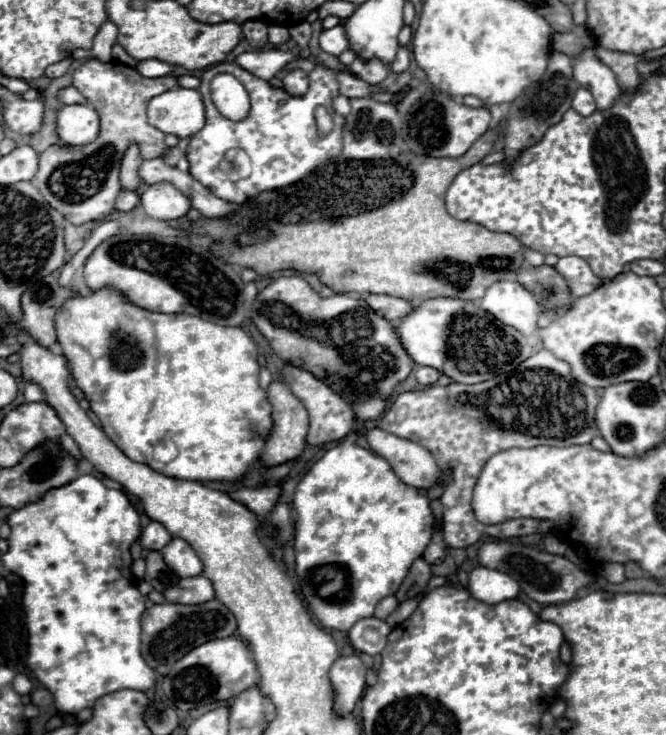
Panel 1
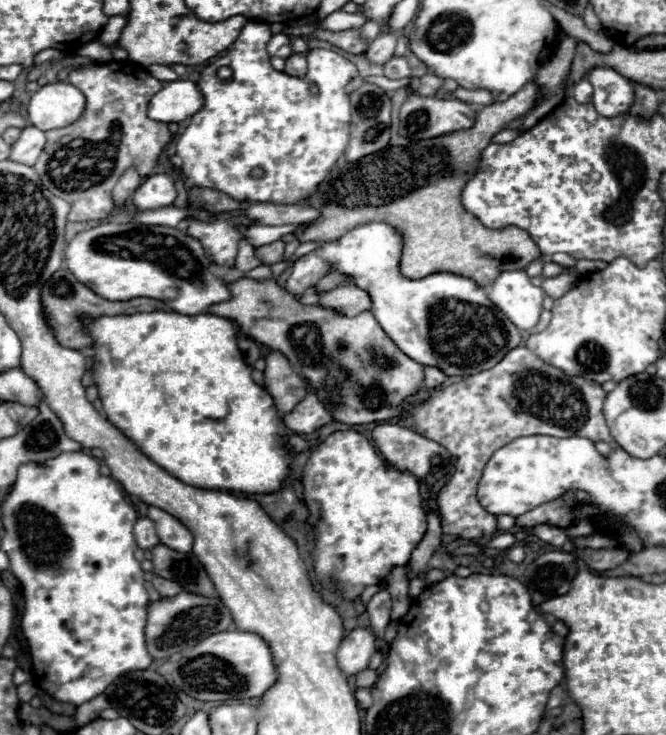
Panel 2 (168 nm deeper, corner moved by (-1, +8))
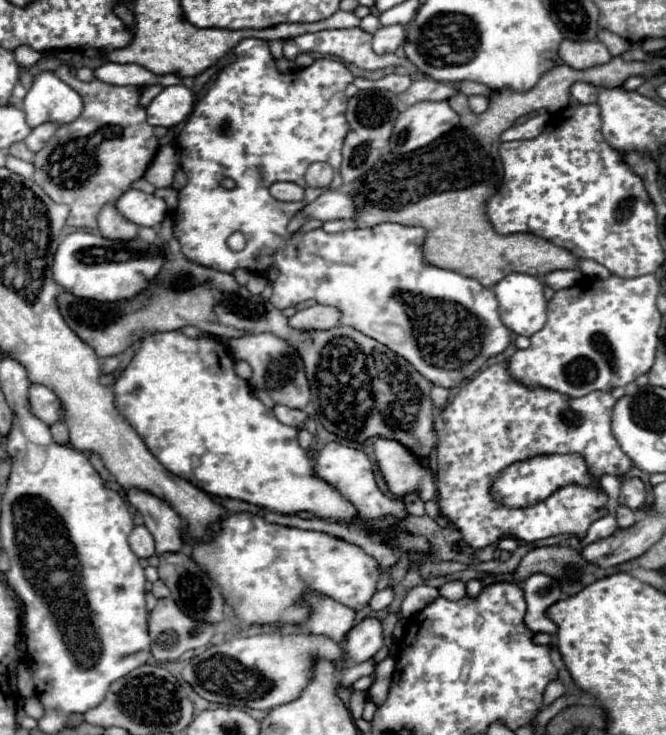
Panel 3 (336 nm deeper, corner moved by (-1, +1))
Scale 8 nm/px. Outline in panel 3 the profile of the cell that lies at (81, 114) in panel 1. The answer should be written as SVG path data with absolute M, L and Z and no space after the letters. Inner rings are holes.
M46 71L34 79L22 111L26 113L26 123L30 127L38 127L46 121L62 127L78 119L82 113L82 99L72 87Z

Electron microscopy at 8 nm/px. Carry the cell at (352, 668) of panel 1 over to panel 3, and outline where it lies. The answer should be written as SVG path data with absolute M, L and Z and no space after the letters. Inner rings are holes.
M366 617L344 639L344 651L352 663L364 663L382 647L382 627L378 619Z

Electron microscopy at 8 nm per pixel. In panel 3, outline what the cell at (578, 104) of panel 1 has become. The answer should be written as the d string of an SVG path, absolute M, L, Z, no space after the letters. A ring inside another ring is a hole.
M576 83L572 87L572 99L578 101L578 103L582 103L582 105L592 105L598 99L598 91L600 89L594 87L594 85L590 85L590 83Z

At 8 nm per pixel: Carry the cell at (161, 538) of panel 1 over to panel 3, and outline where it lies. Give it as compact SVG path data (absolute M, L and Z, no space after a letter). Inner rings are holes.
M144 525L134 527L128 541L130 541L130 547L132 547L132 551L136 553L136 557L146 557L146 559L148 559L148 557L156 555L154 539L152 539L150 531L148 531Z

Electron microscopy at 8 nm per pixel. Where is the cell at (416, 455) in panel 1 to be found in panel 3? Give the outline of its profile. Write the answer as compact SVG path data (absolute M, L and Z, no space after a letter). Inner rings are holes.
M384 437L376 439L374 455L390 493L394 493L396 497L420 493L422 501L430 501L436 497L432 467L426 459L418 459L400 441Z

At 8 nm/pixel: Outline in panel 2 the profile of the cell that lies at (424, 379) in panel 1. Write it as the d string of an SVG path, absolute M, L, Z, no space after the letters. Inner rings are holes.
M426 368L426 380L424 380L424 384L428 386L428 388L438 388L438 386L442 386L444 384L444 380L446 380L446 374L442 372L442 370L438 370L438 368Z

